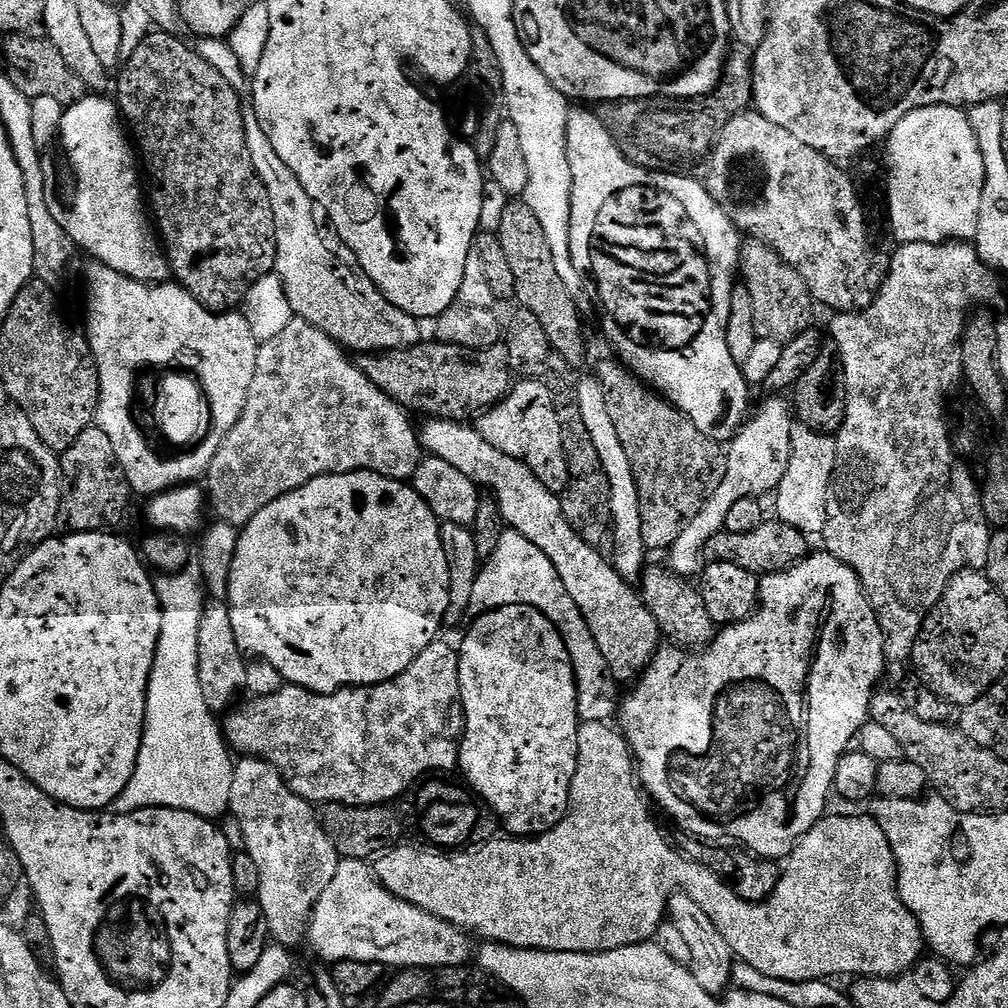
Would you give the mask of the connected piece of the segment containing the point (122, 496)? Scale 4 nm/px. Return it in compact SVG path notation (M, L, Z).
M98 426L82 430L74 442L59 457L60 462L60 524L69 533L74 532L102 532L115 529L115 524L124 516L128 508L130 489L128 479L114 454L114 446L110 446L110 438L106 438L104 431Z

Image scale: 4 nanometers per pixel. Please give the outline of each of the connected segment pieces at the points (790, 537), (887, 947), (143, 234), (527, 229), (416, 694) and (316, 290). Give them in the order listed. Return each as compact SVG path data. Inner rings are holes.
M768 518L749 532L721 530L718 534L714 534L710 542L702 545L702 556L708 562L742 566L742 570L750 570L756 576L763 578L769 572L782 572L803 560L810 552L808 544L810 544L809 537L794 526L782 523L779 518Z
M608 722L581 723L578 730L578 762L568 795L568 813L547 832L531 838L504 838L508 840L493 838L487 844L477 847L475 850L456 850L451 854L445 854L440 850L419 852L416 848L399 848L400 846L396 846L385 851L375 861L376 879L380 881L382 887L390 890L398 898L402 898L438 918L450 922L460 931L469 933L473 937L481 936L479 939L484 942L508 944L512 948L533 948L543 952L605 952L606 950L618 950L622 946L643 944L655 937L660 924L666 920L668 897L679 890L685 896L694 898L694 902L698 906L702 906L702 910L706 910L710 922L714 922L714 926L718 926L722 938L726 938L733 957L739 963L754 966L754 970L758 970L758 974L770 974L770 978L782 978L786 982L828 980L833 978L832 976L900 978L911 969L917 960L925 955L926 945L918 918L914 918L914 914L906 907L900 897L900 886L896 883L894 850L890 850L890 842L886 838L882 826L878 826L878 822L872 819L871 815L831 816L831 814L828 814L817 820L816 825L796 843L796 847L787 856L786 867L783 869L780 880L776 883L776 888L771 896L759 902L743 900L738 898L738 894L734 894L734 890L730 890L730 886L726 886L722 882L722 878L718 874L706 870L706 866L698 866L692 863L691 860L681 855L673 845L672 849L664 841L659 826L652 821L652 816L648 813L649 801L642 795L642 788L638 783L638 772L634 767L632 750L628 747L628 739L625 738L623 731L617 730L615 727L612 729L612 726Z
M86 94L77 104L67 105L58 143L68 144L72 164L76 164L76 176L80 176L76 212L72 212L62 225L73 245L79 251L81 248L89 252L95 263L105 264L126 278L134 278L143 284L165 283L170 276L168 257L146 215L138 160L115 99L104 94Z
M508 202L500 212L500 229L498 235L502 242L502 250L514 274L515 303L523 311L534 314L538 318L542 330L546 330L546 338L552 351L570 366L577 366L584 360L588 348L584 345L584 324L580 321L580 312L576 309L573 293L562 286L562 278L558 278L558 270L554 267L554 256L550 254L550 246L546 246L546 234L542 234L542 226L538 218L534 218L534 210L523 202Z
M437 642L426 646L414 662L402 674L398 674L392 680L384 684L373 684L370 688L341 688L339 692L331 692L329 696L323 696L317 692L307 692L305 688L286 686L278 690L278 694L269 696L257 696L245 699L245 704L237 703L223 717L222 731L224 739L233 753L244 758L259 758L268 764L273 764L285 782L290 786L294 794L298 794L303 800L308 800L313 806L326 804L349 804L355 808L371 808L373 806L388 806L405 795L412 785L429 774L448 774L460 763L460 741L464 735L464 707L462 706L462 690L458 678L458 662L460 653L455 647L452 648L443 642Z
M251 110L244 113L244 133L250 162L262 186L266 186L266 194L270 194L270 210L274 210L276 227L274 272L282 282L286 298L290 300L293 317L310 322L341 348L356 354L389 352L395 348L412 348L421 343L421 321L391 304L364 273L356 261L356 255L345 244L324 233L326 224L318 215L316 201L306 194L302 182L298 182L290 166L278 158L256 113Z

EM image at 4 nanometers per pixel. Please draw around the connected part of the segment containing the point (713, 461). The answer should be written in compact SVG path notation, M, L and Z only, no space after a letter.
M612 360L601 362L598 379L618 439L622 442L626 457L633 468L634 482L637 483L641 500L642 538L648 550L664 547L667 549L675 544L678 537L689 531L692 519L696 517L698 510L702 510L713 487L714 478L719 477L722 472L722 448L715 440L706 438L706 434L702 434L702 430L698 430L698 426L694 426L694 422L686 418L686 414L669 404L663 396L649 388L623 364Z

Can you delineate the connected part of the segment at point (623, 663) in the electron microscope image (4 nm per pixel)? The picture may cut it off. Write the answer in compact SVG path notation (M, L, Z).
M430 418L426 422L418 430L421 449L450 463L477 487L489 490L497 500L505 525L534 543L554 563L567 594L590 627L590 634L606 660L612 679L620 686L630 681L633 683L662 644L657 619L645 606L643 597L618 574L611 561L605 555L603 557L595 545L586 543L574 531L566 521L560 496L546 489L522 461L495 449L467 423L439 418Z

